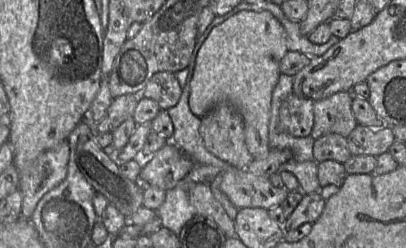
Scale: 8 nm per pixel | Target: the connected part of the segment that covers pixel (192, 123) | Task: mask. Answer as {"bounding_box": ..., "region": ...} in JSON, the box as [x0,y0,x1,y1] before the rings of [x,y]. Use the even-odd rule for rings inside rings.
{"bounding_box":[167,71,232,171],"region":[[[189,71],[178,103],[167,110],[174,127],[171,142],[190,156],[194,160],[195,165],[210,165],[224,171],[232,166],[206,149],[200,135],[201,118],[190,110],[191,74],[191,71]]]}

